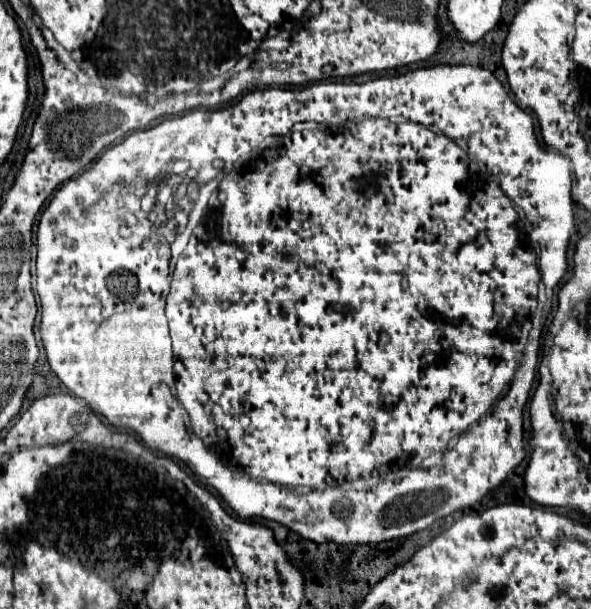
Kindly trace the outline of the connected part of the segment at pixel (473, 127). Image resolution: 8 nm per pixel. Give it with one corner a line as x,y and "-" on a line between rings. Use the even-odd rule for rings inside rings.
437,65
437,66
434,66
434,67
429,67
429,69
417,69
417,71
409,71
409,73
405,73
405,75
397,75
397,77
379,77
379,79
375,79
375,81
367,81
367,83
361,83
361,85
357,85
357,83
313,83
313,85
307,85
307,87
303,87
303,89
255,89
255,91
251,91
251,93
247,93
247,95
243,95
243,97
241,97
241,101
237,101
237,103
233,103
233,105
227,105
227,107
221,107
221,109
213,109
213,111
209,111
209,109
199,109
199,111
191,111
191,113
185,113
185,115
181,115
181,117
168,117
168,118
166,118
166,119
164,119
164,120
163,120
163,121
162,121
162,122
161,122
161,123
159,123
159,124
158,124
158,125
154,125
154,124
155,124
155,123
156,123
156,122
158,122
158,121
159,121
159,120
161,120
161,119
162,119
162,118
164,118
164,117
159,117
159,119
155,119
155,121
151,121
151,123
149,123
149,127
145,127
145,129
137,129
137,131
131,131
131,133
127,133
127,135
125,135
125,137
123,137
123,139
119,139
119,141
115,141
115,143
113,143
113,145
109,145
109,147
105,147
105,149
103,149
103,151
101,151
101,153
99,153
99,155
97,155
97,157
95,157
95,159
93,159
93,161
91,161
91,163
89,163
89,165
87,165
87,167
85,167
85,169
83,169
83,171
80,171
80,172
79,172
79,173
77,173
77,174
75,174
75,177
71,177
71,179
69,179
69,181
65,181
65,183
64,183
64,182
63,182
63,183
62,183
62,184
63,184
63,185
62,185
62,184
61,184
61,185
59,185
59,187
61,187
61,189
59,189
59,191
57,191
57,193
55,193
55,197
53,197
53,199
51,199
51,203
49,203
49,207
47,207
47,209
45,209
45,213
43,213
43,215
41,215
41,219
39,219
39,229
37,229
37,293
39,293
39,297
41,297
41,307
43,307
43,317
41,317
41,339
43,339
43,345
45,345
45,351
47,351
47,359
49,359
49,365
51,365
51,369
53,369
53,371
55,371
55,373
57,373
57,377
59,377
59,379
61,379
61,381
63,381
63,383
65,383
65,385
67,385
67,387
69,387
69,389
71,389
71,393
72,393
72,394
65,394
65,395
71,395
71,397
75,397
75,399
79,399
79,401
83,401
83,403
85,403
85,405
87,405
87,407
91,407
91,409
93,409
93,413
95,413
95,415
97,415
97,417
99,417
99,419
101,419
101,423
103,423
103,425
107,425
107,427
109,427
109,429
113,429
113,431
119,431
119,433
129,433
129,435
131,435
131,437
133,437
133,435
136,435
136,434
137,434
137,435
139,435
139,437
140,437
140,440
139,440
139,441
140,441
140,442
139,442
139,443
141,443
141,445
145,445
145,447
147,447
147,449
149,449
149,451
151,451
151,453
155,453
155,455
157,455
157,457
159,457
159,456
160,456
160,454
161,454
161,453
165,453
165,455
169,455
169,457
175,457
175,459
179,459
179,457
183,457
183,455
185,455
185,449
187,449
187,445
189,445
189,443
193,443
193,444
197,444
197,442
203,442
203,444
204,444
204,445
205,445
205,446
206,446
206,447
209,447
209,448
210,448
210,450
214,450
214,451
215,451
215,452
216,452
216,453
217,453
217,454
218,454
218,455
219,455
219,456
220,456
220,457
221,457
221,458
222,458
222,460
223,460
223,461
222,461
222,462
223,462
223,463
224,463
224,462
226,462
226,463
227,463
227,464
228,464
228,465
229,465
229,466
231,466
231,467
233,467
233,468
234,468
234,469
235,469
235,470
240,470
240,469
241,469
241,470
240,470
240,471
245,471
245,473
247,473
247,475
251,475
251,477
255,477
255,479
217,479
217,477
219,477
219,473
215,473
215,471
217,471
217,469
215,469
215,467
209,467
209,469
207,469
207,467
205,467
205,469
203,469
203,467
191,467
191,469
193,469
193,471
195,471
195,475
197,475
197,477
199,477
199,481
201,481
201,483
203,483
203,485
207,485
207,487
213,487
213,489
215,489
215,491
217,491
217,493
219,493
219,495
221,495
221,497
223,497
223,499
225,499
225,501
227,501
227,503
229,503
229,507
231,507
231,505
235,505
235,509
233,509
233,511
235,511
235,513
237,513
237,516
239,516
239,517
240,517
240,518
242,518
242,519
269,519
269,521
277,521
277,523
281,523
281,525
283,525
283,527
287,527
287,529
289,529
289,531
293,531
293,533
295,533
295,531
303,531
303,533
301,533
301,535
299,535
299,537
303,537
303,539
309,539
309,541
313,541
313,543
337,543
337,545
377,545
377,543
381,543
381,541
393,541
393,539
401,539
401,537
409,537
409,535
413,535
413,533
415,533
415,531
421,531
421,529
425,529
425,527
429,527
429,525
431,525
431,523
433,523
433,521
437,521
437,519
443,519
443,517
447,517
447,515
451,515
451,513
455,513
455,511
459,511
459,509
465,509
465,507
471,507
471,505
475,505
475,503
477,503
477,501
481,501
481,499
483,499
483,497
485,497
485,495
487,495
487,493
489,493
489,491
491,491
491,489
495,489
495,487
499,487
499,485
501,485
501,483
503,483
503,481
505,481
505,479
507,479
507,475
509,475
509,473
511,473
511,471
513,471
513,469
515,469
515,467
519,467
519,465
521,465
521,463
523,463
523,459
525,459
525,449
523,449
523,407
525,407
525,403
527,403
527,399
529,399
529,391
531,391
531,385
533,385
533,379
535,379
535,367
537,367
537,355
539,355
539,353
537,353
537,351
539,351
539,335
535,335
535,337
533,337
533,339
537,339
537,341
531,341
531,343
529,343
529,345
527,345
527,337
529,337
529,331
523,331
523,329
525,329
525,323
529,323
529,315
531,315
531,311
533,311
533,309
535,309
535,307
537,307
537,285
539,285
539,281
541,281
541,278
542,278
542,282
543,282
543,283
544,283
544,285
545,285
545,289
546,289
546,294
547,294
547,301
546,301
546,303
545,303
545,307
544,307
544,312
545,312
545,315
547,315
547,314
548,314
548,313
549,313
549,312
550,312
550,311
551,311
551,304
552,304
552,298
553,298
553,295
554,295
554,290
553,290
553,289
555,289
555,287
557,287
557,285
559,285
559,283
561,283
561,279
563,279
563,275
565,275
565,273
567,273
567,245
569,245
569,239
571,239
571,231
573,231
573,227
575,227
575,221
573,221
573,201
571,201
571,173
569,173
569,165
567,165
567,161
565,161
565,159
563,159
563,157
561,157
561,155
555,155
555,153
551,153
551,151
545,151
545,149
541,149
541,147
539,147
539,143
537,143
537,139
535,139
535,133
533,133
533,117
531,117
531,115
529,115
529,113
525,113
525,111
523,111
523,109
519,109
519,107
517,107
517,105
515,105
515,101
513,101
513,99
511,99
511,97
509,97
509,93
507,93
507,91
505,91
505,89
503,89
503,85
501,85
501,83
499,83
499,79
497,79
497,77
495,77
495,75
493,75
493,73
491,73
491,71
487,71
487,69
481,69
481,67
475,67
475,66
470,66
470,65
455,65
455,66
451,66
451,65
-
301,123
311,123
311,127
309,127
309,129
305,129
305,131
295,131
295,127
297,127
297,125
301,125
-
449,137
451,137
451,139
461,139
461,137
463,137
463,139
465,139
465,141
467,141
467,145
469,145
469,147
471,147
471,149
477,149
477,151
479,151
479,157
481,157
481,159
483,159
483,163
485,163
485,165
487,165
487,169
489,169
489,171
491,171
491,173
493,173
493,175
497,175
497,177
499,177
499,181
501,181
501,187
499,187
499,185
497,185
497,177
489,177
489,171
487,171
487,169
485,169
485,165
477,165
477,163
475,163
475,161
471,161
471,159
469,159
469,157
467,157
467,153
465,153
465,151
463,151
463,149
461,149
461,147
459,147
459,145
457,145
457,141
449,141
-
165,163
173,163
173,164
174,164
174,173
177,173
177,174
179,174
179,175
187,175
187,174
188,174
188,173
189,173
189,172
190,172
190,174
193,174
193,172
195,172
195,178
194,178
194,179
193,179
193,181
192,181
192,182
193,182
193,183
192,183
192,184
193,184
193,187
191,187
191,186
190,186
190,187
188,187
188,189
187,189
187,193
186,193
186,195
185,195
185,196
184,196
184,197
182,197
182,198
180,198
180,199
176,199
176,200
175,200
175,203
174,203
174,206
173,206
173,209
172,209
172,210
173,210
173,212
174,212
174,214
176,214
176,212
177,212
177,209
178,209
178,207
191,207
191,211
192,211
192,215
194,215
194,217
195,217
195,218
198,218
198,216
199,216
199,215
201,215
201,216
200,216
200,218
204,218
204,215
205,215
205,214
204,214
204,212
205,212
205,210
206,210
206,209
207,209
207,206
208,206
208,203
209,203
209,199
210,199
210,198
219,198
219,199
221,199
221,209
213,209
213,213
209,213
209,217
213,217
213,221
199,221
199,225
197,225
197,227
195,227
195,229
193,229
193,233
191,233
191,237
189,237
189,240
176,240
176,239
175,239
175,241
174,241
174,242
173,242
173,243
172,243
172,244
171,244
171,246
170,246
170,247
171,247
171,256
170,256
170,248
169,248
169,243
163,243
163,241
161,241
161,239
157,239
157,237
155,237
155,231
153,231
153,227
151,227
151,223
149,223
149,221
147,221
147,215
145,215
145,211
143,211
143,209
142,209
142,208
141,208
141,199
142,199
142,198
143,198
143,196
145,196
145,195
146,195
146,193
147,193
147,191
148,191
148,185
149,185
149,184
150,184
150,183
151,183
151,181
153,181
153,179
155,179
155,175
157,175
157,173
159,173
159,171
161,171
161,169
163,169
163,167
165,167
-
263,197
267,197
267,207
255,207
255,205
257,205
257,201
259,201
259,199
261,199
261,201
263,201
-
509,199
511,199
511,201
513,201
513,205
517,205
517,207
519,207
519,209
521,209
521,211
523,211
523,213
525,213
525,217
527,217
527,219
529,219
529,221
531,221
531,223
533,223
533,237
535,237
535,239
537,239
537,241
539,241
539,245
540,245
540,246
541,246
541,254
540,254
540,256
539,256
539,258
538,258
538,266
539,266
539,270
540,270
540,273
541,273
541,275
539,275
539,273
537,273
537,263
535,263
535,259
537,259
537,257
535,257
535,249
533,249
533,247
531,247
531,241
529,241
529,237
525,237
525,233
523,233
523,231
521,231
521,229
519,229
519,225
517,225
517,219
519,219
519,217
517,217
517,211
515,211
515,209
513,209
513,205
509,205
-
525,345
527,345
527,355
525,355
525,357
523,357
523,355
521,355
521,353
523,353
523,349
525,349
-
509,383
511,383
511,389
509,389
509,391
507,391
507,397
503,397
503,399
501,399
501,401
499,401
499,403
497,403
497,405
495,405
495,401
497,401
497,399
499,399
499,397
501,397
501,393
503,393
503,389
505,389
505,387
507,387
507,385
509,385
-
457,435
459,435
459,441
457,441
457,445
455,445
455,449
453,449
453,451
451,451
451,455
449,455
449,457
443,457
443,463
441,463
441,465
439,465
439,467
433,467
433,469
423,469
423,467
421,467
421,461
423,461
423,459
425,459
425,457
429,457
429,455
431,455
431,453
435,453
435,451
445,451
445,447
447,447
447,443
449,443
449,441
451,441
451,439
453,439
453,437
457,437
-
277,485
283,485
283,487
291,487
291,489
295,489
295,487
309,487
309,489
325,489
325,491
307,491
307,493
299,493
299,491
287,491
287,489
281,489
281,487
277,487

